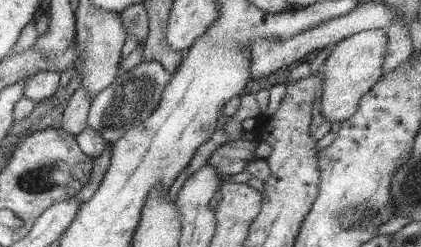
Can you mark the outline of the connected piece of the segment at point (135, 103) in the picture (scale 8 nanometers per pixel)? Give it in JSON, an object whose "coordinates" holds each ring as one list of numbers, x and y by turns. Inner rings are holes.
{"coordinates":[[145,61,129,71,120,71,114,81,103,91,94,95,86,117,87,126,101,134,103,139,114,142,128,129,139,125,155,111,161,93,170,81,161,63]]}

